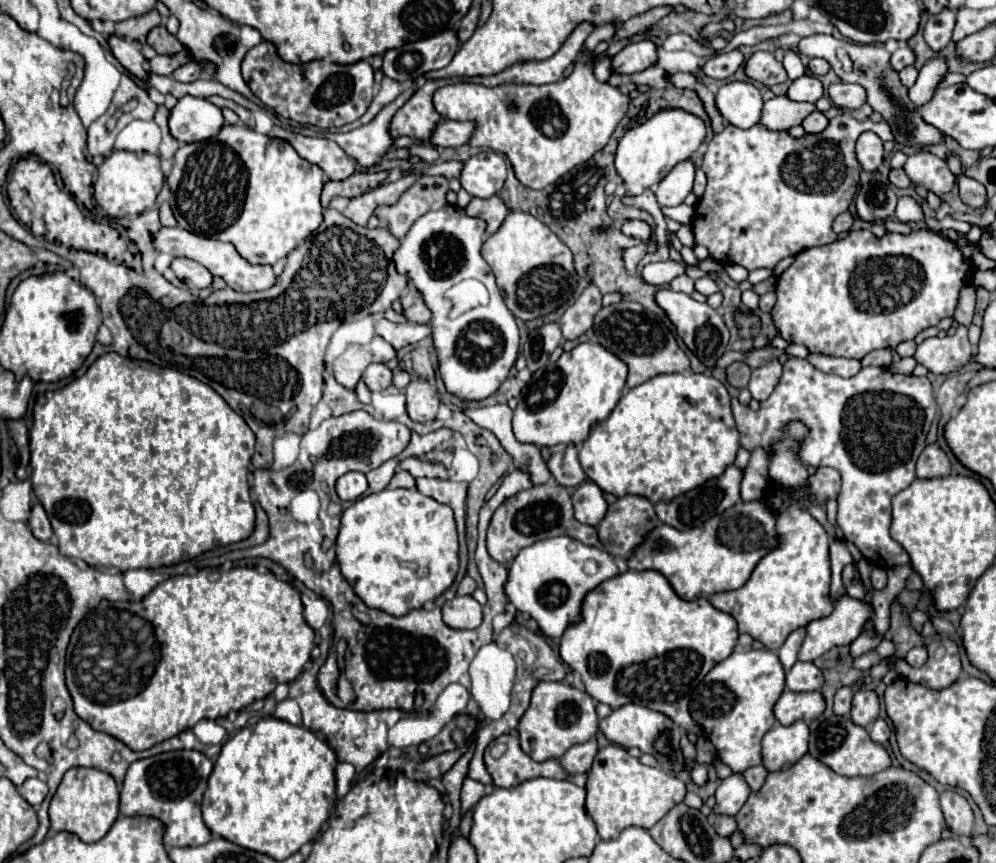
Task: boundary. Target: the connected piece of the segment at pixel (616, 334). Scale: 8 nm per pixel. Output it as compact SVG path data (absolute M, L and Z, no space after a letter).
M622 300L618 304L602 306L594 316L594 334L600 346L628 364L628 388L634 388L658 374L690 370L690 360L680 350L670 328L654 312L642 308L638 302Z

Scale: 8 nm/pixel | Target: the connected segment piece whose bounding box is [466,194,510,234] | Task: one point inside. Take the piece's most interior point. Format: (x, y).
(493, 210)

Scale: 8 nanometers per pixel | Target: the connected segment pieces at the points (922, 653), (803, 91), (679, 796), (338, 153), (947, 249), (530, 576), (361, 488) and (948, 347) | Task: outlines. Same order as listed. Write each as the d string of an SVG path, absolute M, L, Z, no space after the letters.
M924 646L920 648L912 648L908 654L906 654L906 662L914 668L920 668L924 662L928 660L928 650Z
M800 76L788 88L788 98L794 102L816 102L822 96L822 84L814 76Z
M616 744L598 750L588 772L586 790L586 810L594 818L602 840L618 838L618 834L628 826L650 830L686 796L686 788L676 776L660 768L640 764L638 758L632 758L624 748Z
M274 126L268 132L268 136L270 138L282 138L288 144L292 144L292 148L302 158L306 158L308 162L320 166L328 180L344 180L350 174L354 174L354 162L352 162L352 158L346 156L346 152L336 142L332 142L332 140L294 134L294 132L278 128L278 126Z
M870 230L850 232L844 240L806 248L794 258L792 266L776 282L772 320L786 342L806 346L810 354L862 360L878 348L894 350L900 342L914 340L924 328L936 326L942 318L950 318L970 270L956 242L928 230L912 232L910 236L890 232L884 238L876 238Z
M556 536L522 548L510 566L506 596L520 612L528 612L538 622L544 636L560 638L568 624L580 618L580 604L584 596L616 574L618 568L614 558L604 550L586 546L570 536Z
M348 472L336 482L336 492L342 500L356 500L368 490L368 480L362 472Z
M960 324L954 334L926 338L918 346L914 360L926 366L932 374L952 374L962 370L966 364L972 362L972 344L968 340L968 328Z

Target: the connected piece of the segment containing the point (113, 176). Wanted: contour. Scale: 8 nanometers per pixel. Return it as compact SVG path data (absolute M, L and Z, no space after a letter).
M114 150L110 158L106 158L98 168L98 178L94 182L94 200L110 218L140 214L156 202L156 196L162 188L162 180L164 174L160 170L160 158L156 154Z

